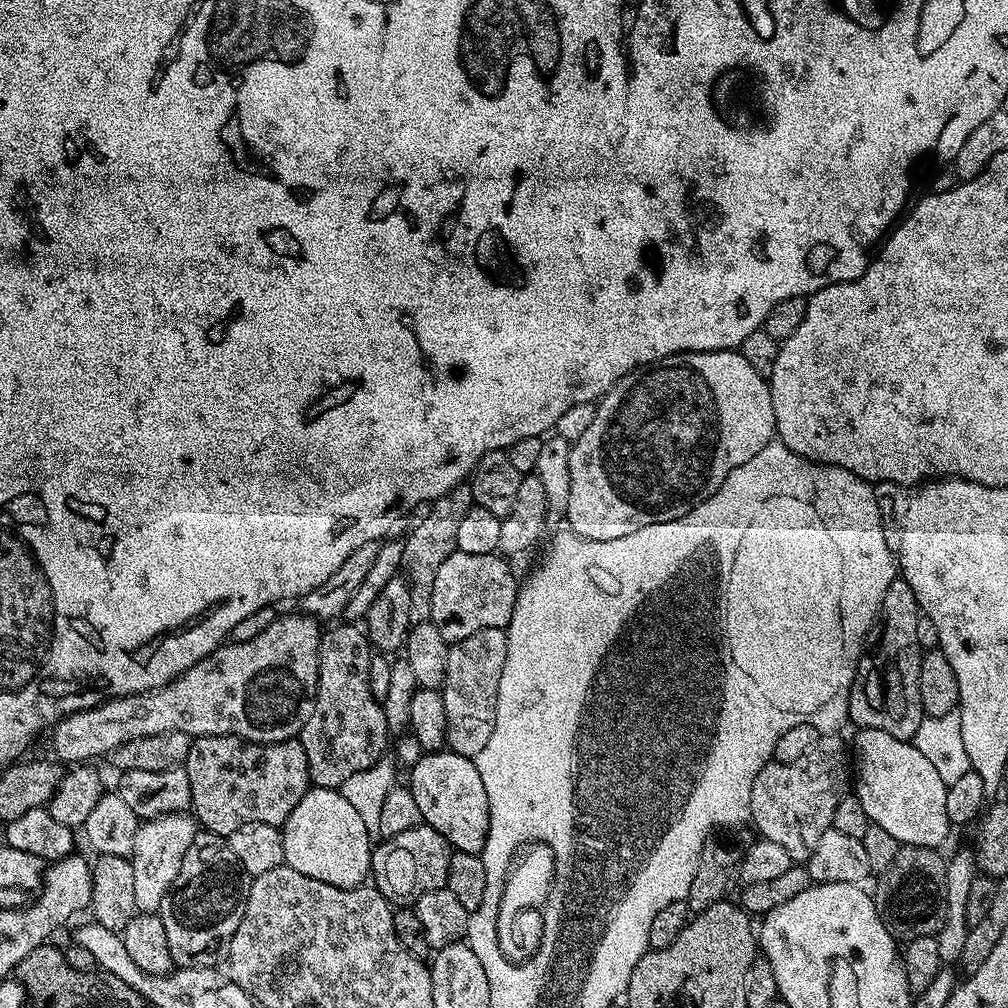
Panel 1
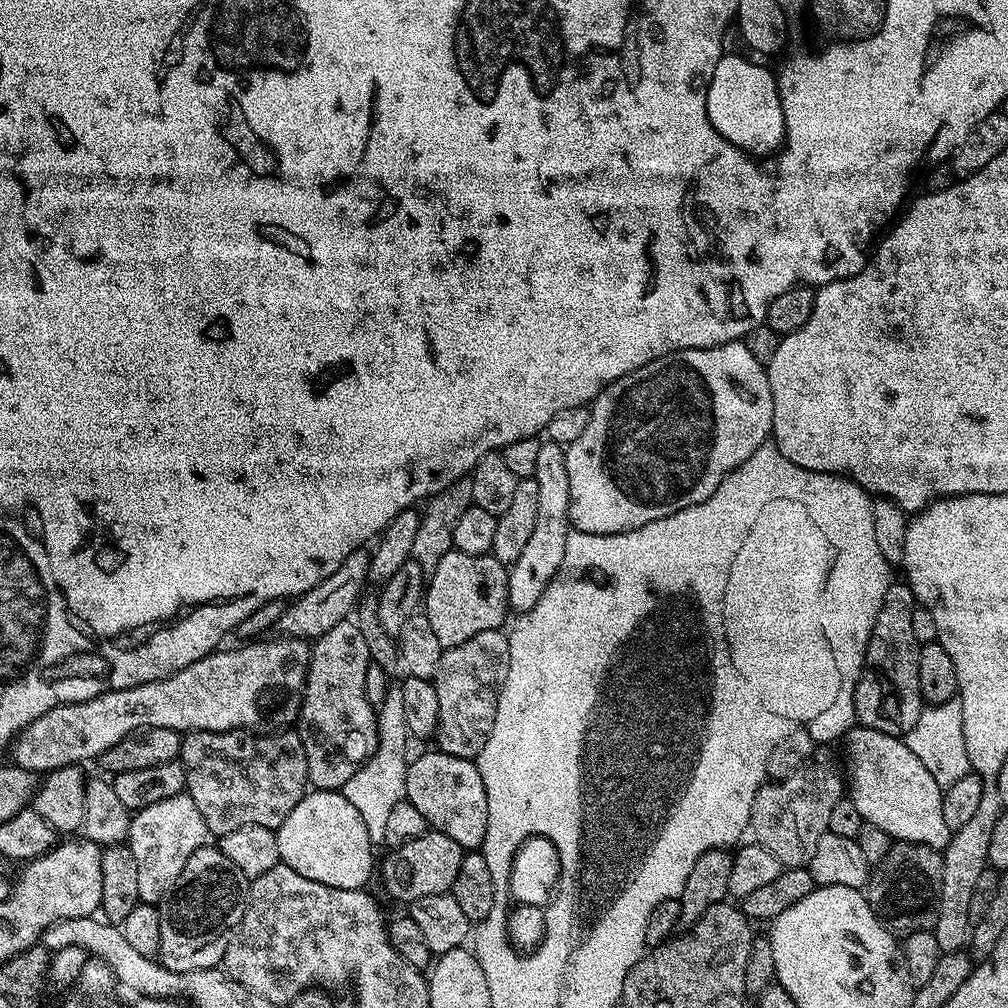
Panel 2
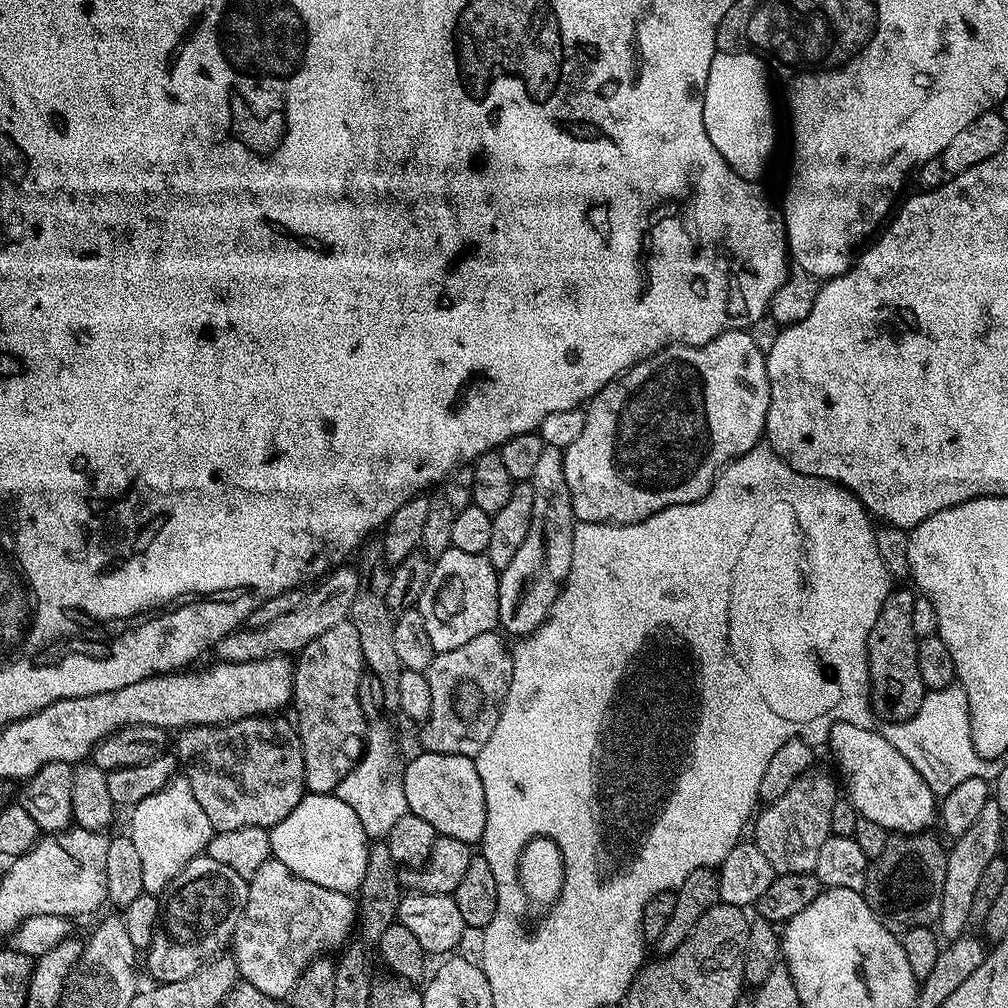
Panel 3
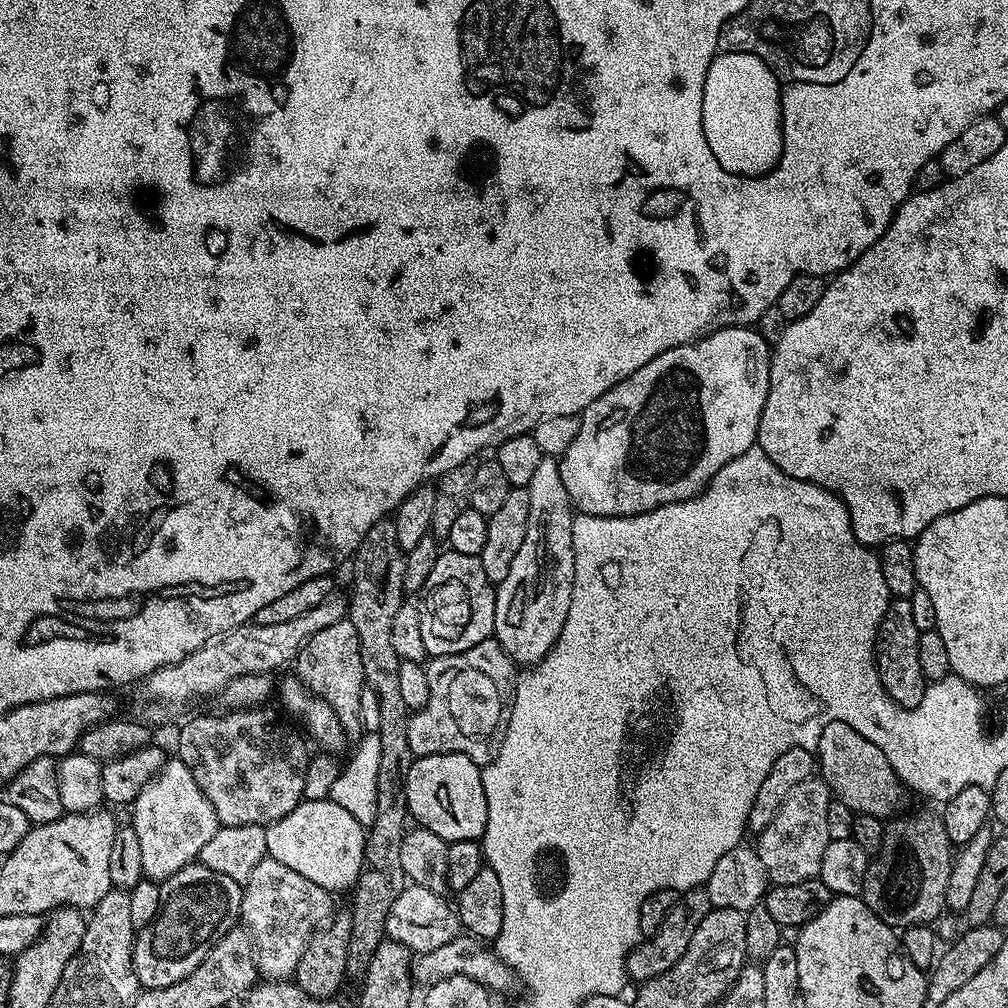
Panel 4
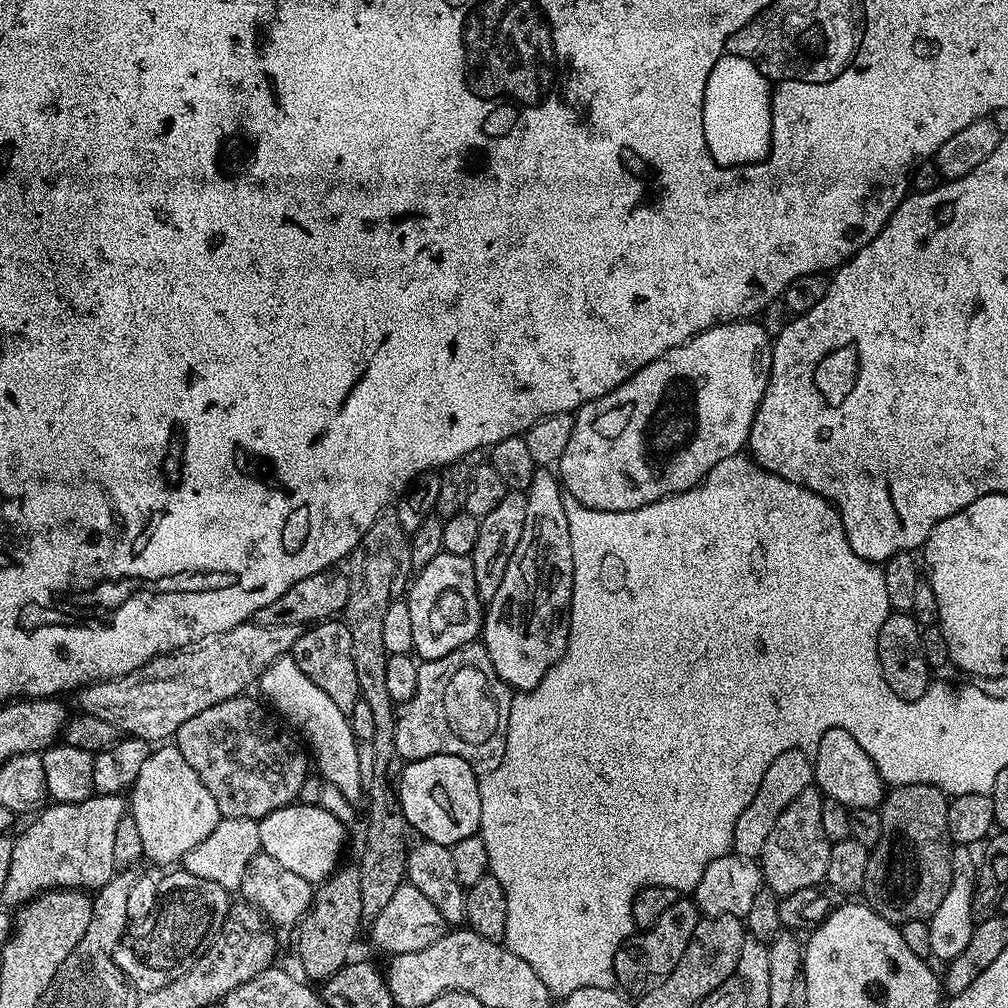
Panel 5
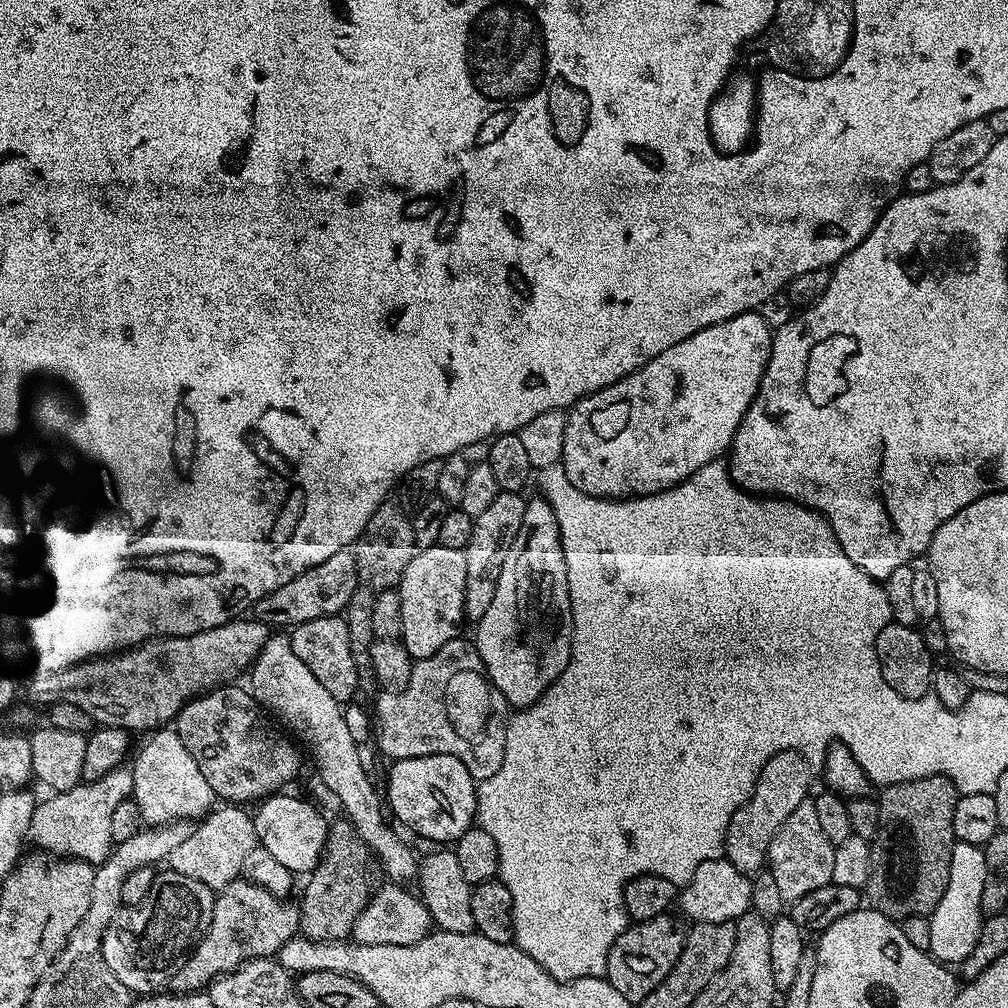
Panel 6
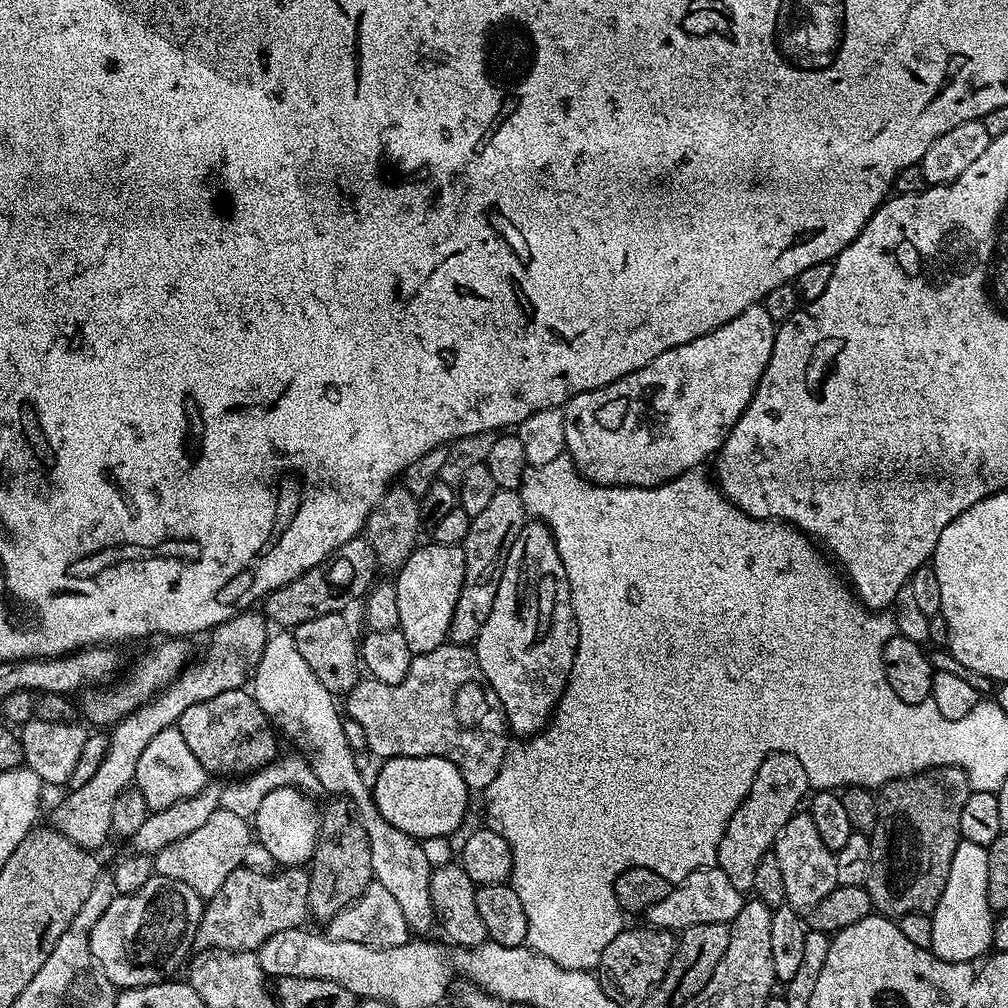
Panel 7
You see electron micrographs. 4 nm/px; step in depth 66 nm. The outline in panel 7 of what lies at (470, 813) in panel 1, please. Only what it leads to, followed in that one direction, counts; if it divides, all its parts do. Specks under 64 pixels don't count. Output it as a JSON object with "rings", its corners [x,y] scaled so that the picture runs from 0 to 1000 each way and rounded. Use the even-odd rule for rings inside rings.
{"rings":[[[386,750],[378,758],[373,778],[371,774],[368,779],[369,790],[387,819],[395,819],[418,835],[455,823],[464,806],[466,784],[450,756],[434,750]]]}

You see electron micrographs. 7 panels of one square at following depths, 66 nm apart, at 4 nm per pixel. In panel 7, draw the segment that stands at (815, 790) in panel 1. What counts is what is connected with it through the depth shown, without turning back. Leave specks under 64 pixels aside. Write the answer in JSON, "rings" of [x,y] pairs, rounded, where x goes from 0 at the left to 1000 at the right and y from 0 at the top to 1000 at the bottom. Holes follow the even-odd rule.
{"rings":[[[791,805],[790,809],[784,811],[780,815],[780,819],[776,819],[776,823],[770,829],[768,848],[773,861],[776,862],[776,875],[780,878],[778,892],[783,901],[801,903],[812,899],[812,895],[815,895],[815,891],[819,891],[819,887],[823,887],[831,879],[829,847],[815,835],[812,822],[808,819],[808,812],[804,812],[801,805]]]}

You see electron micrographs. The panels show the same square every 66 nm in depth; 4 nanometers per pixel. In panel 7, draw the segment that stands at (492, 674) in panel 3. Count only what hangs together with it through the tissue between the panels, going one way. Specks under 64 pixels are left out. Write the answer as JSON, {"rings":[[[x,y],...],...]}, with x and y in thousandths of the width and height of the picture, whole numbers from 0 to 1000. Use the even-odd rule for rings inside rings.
{"rings":[[[441,637],[436,639],[431,645],[410,650],[403,673],[399,673],[399,677],[394,679],[384,679],[368,673],[359,673],[343,688],[342,694],[345,695],[339,698],[340,705],[343,707],[344,713],[355,716],[355,720],[359,720],[359,725],[363,728],[364,745],[366,747],[370,746],[371,749],[377,750],[376,752],[384,752],[386,750],[434,750],[435,752],[442,752],[446,756],[450,756],[450,760],[454,760],[454,764],[458,768],[458,772],[465,784],[484,782],[486,776],[490,776],[490,772],[494,772],[494,764],[500,759],[500,751],[506,745],[506,737],[504,738],[506,723],[504,715],[500,713],[498,696],[494,696],[494,688],[490,688],[490,685],[485,681],[484,675],[478,669],[478,661],[474,661],[474,653],[471,646],[467,642],[458,639]]]}

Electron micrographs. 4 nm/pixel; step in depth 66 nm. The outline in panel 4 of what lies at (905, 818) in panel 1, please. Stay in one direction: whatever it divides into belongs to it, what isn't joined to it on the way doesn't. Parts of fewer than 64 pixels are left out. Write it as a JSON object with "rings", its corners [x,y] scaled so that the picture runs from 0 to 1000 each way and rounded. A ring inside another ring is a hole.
{"rings":[[[824,714],[816,721],[808,743],[812,766],[826,786],[826,791],[843,800],[847,808],[855,807],[874,812],[880,811],[891,794],[893,777],[889,766],[871,740],[857,733],[839,716]]]}

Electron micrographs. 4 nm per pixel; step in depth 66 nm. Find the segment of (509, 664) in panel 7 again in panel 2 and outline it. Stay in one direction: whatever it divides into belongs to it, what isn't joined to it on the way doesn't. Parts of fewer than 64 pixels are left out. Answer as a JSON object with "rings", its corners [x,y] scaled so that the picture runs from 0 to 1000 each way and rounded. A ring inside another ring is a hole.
{"rings":[[[547,438],[537,439],[534,446],[534,466],[530,473],[534,478],[534,519],[530,521],[518,551],[506,561],[504,568],[504,601],[511,606],[513,603],[516,609],[525,607],[534,593],[538,593],[544,578],[555,567],[562,550],[562,534],[565,527],[565,474],[562,474],[561,447],[561,441]]]}

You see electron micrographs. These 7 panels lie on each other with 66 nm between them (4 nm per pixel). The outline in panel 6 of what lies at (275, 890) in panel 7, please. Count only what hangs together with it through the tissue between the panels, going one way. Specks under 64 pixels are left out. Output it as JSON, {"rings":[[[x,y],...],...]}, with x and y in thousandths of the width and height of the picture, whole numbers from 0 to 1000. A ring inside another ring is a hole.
{"rings":[[[244,871],[228,875],[223,881],[217,882],[206,924],[202,926],[194,941],[190,943],[190,948],[185,954],[185,958],[181,958],[177,966],[173,966],[169,977],[170,983],[175,986],[196,984],[205,981],[211,972],[221,968],[222,965],[231,964],[234,960],[240,959],[246,952],[273,949],[280,938],[298,925],[298,902],[288,894],[289,892],[279,892],[268,887],[268,883],[249,877]]]}

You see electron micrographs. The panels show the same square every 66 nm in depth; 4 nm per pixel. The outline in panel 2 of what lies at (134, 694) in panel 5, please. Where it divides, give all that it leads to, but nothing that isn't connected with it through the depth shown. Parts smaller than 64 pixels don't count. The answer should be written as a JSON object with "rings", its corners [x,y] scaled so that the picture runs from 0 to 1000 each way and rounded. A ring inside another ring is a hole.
{"rings":[[[361,546],[348,548],[343,554],[343,558],[339,558],[339,562],[335,562],[335,565],[331,565],[331,569],[327,569],[327,573],[315,577],[315,581],[312,581],[307,587],[293,592],[283,602],[276,620],[277,626],[281,630],[292,631],[295,635],[309,637],[319,629],[323,629],[323,625],[335,621],[335,617],[346,614],[358,594],[357,586],[360,585],[361,579],[363,580],[365,553],[366,549]]]}

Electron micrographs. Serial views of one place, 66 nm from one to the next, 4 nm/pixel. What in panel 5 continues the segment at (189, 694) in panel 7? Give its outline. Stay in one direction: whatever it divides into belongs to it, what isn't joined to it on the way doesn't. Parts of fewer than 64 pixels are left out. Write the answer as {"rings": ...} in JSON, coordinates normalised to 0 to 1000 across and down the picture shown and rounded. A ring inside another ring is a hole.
{"rings":[[[92,788],[81,796],[49,797],[35,807],[20,830],[15,830],[2,889],[8,897],[23,899],[53,881],[94,883],[111,872],[117,858],[113,851],[113,826],[125,806],[122,789]]]}

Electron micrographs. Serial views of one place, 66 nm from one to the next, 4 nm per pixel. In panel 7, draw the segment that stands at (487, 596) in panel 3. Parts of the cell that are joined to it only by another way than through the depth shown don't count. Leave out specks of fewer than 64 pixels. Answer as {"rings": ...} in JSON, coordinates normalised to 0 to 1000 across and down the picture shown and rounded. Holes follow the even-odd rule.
{"rings":[[[424,539],[414,542],[391,571],[395,585],[395,625],[410,649],[426,647],[444,635],[450,601],[454,601],[454,589],[462,569],[462,554],[457,541]]]}

